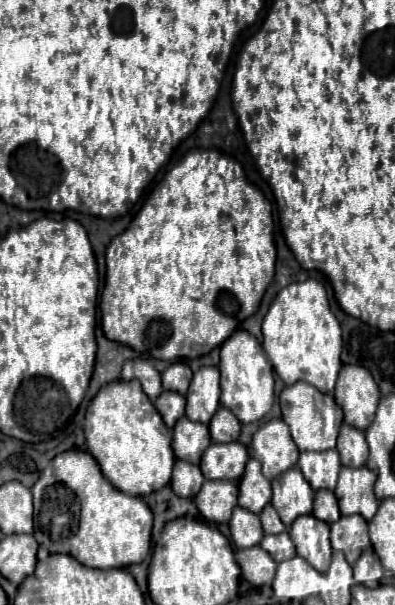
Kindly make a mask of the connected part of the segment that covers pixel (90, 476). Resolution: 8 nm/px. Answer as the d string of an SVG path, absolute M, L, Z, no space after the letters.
M88 453L56 455L32 487L32 497L34 537L50 553L66 553L92 569L122 569L150 554L154 513L142 499L114 489Z

